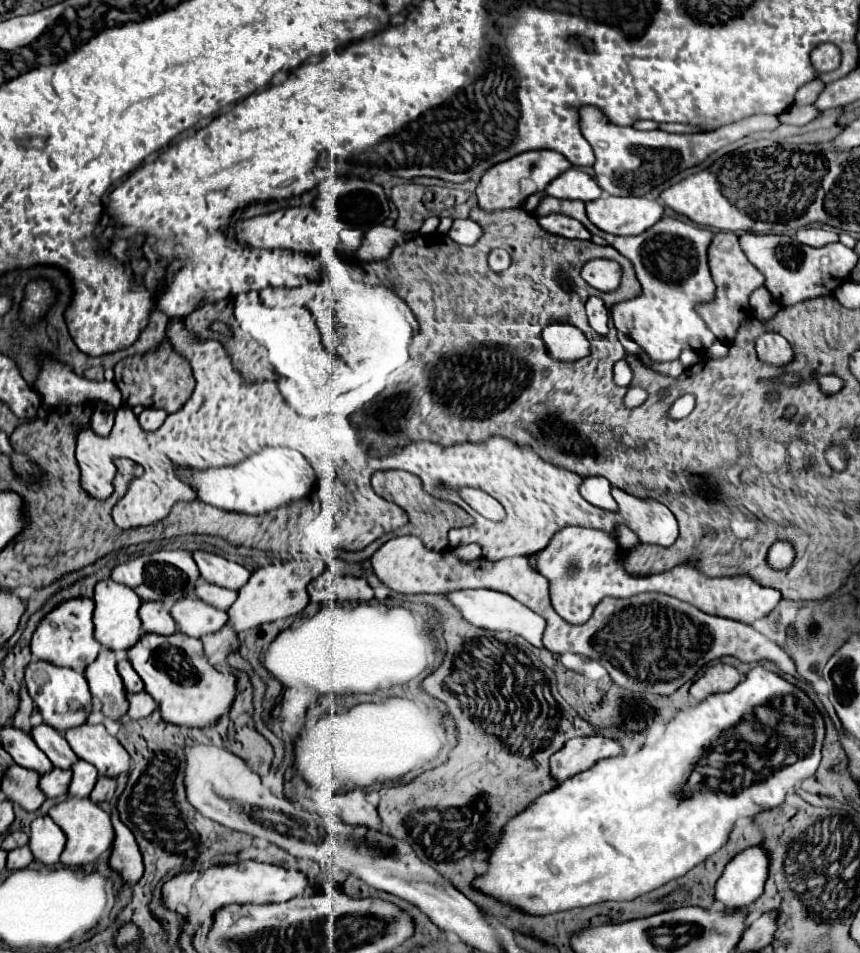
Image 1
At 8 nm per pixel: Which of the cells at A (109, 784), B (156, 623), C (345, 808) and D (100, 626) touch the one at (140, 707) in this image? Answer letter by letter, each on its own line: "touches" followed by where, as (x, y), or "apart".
A: apart
B: apart
C: apart
D: apart

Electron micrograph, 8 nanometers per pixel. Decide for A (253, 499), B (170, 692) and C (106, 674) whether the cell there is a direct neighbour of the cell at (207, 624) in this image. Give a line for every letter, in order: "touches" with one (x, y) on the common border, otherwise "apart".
A: apart
B: touches (187, 634)
C: apart

